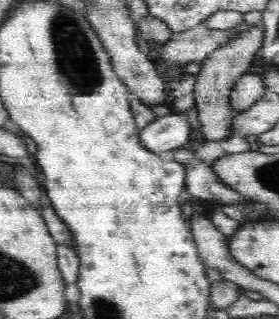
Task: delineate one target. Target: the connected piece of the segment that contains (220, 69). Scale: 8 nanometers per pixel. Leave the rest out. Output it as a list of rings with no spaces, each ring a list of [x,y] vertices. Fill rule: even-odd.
[[[251,28],[245,30],[243,34],[229,39],[229,42],[221,43],[217,50],[214,50],[202,62],[201,69],[196,75],[196,84],[194,90],[195,106],[198,111],[198,117],[201,122],[202,134],[207,141],[220,141],[230,137],[232,130],[233,110],[230,106],[230,93],[235,86],[235,82],[247,71],[251,62],[256,58],[257,53],[262,48],[263,28]]]

